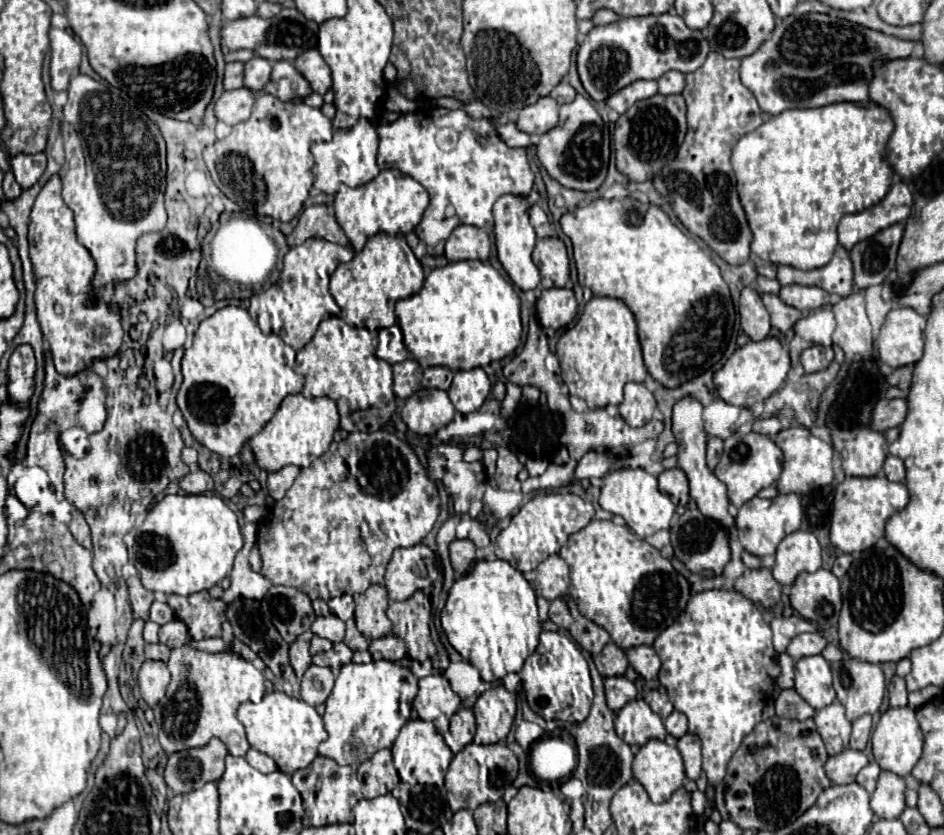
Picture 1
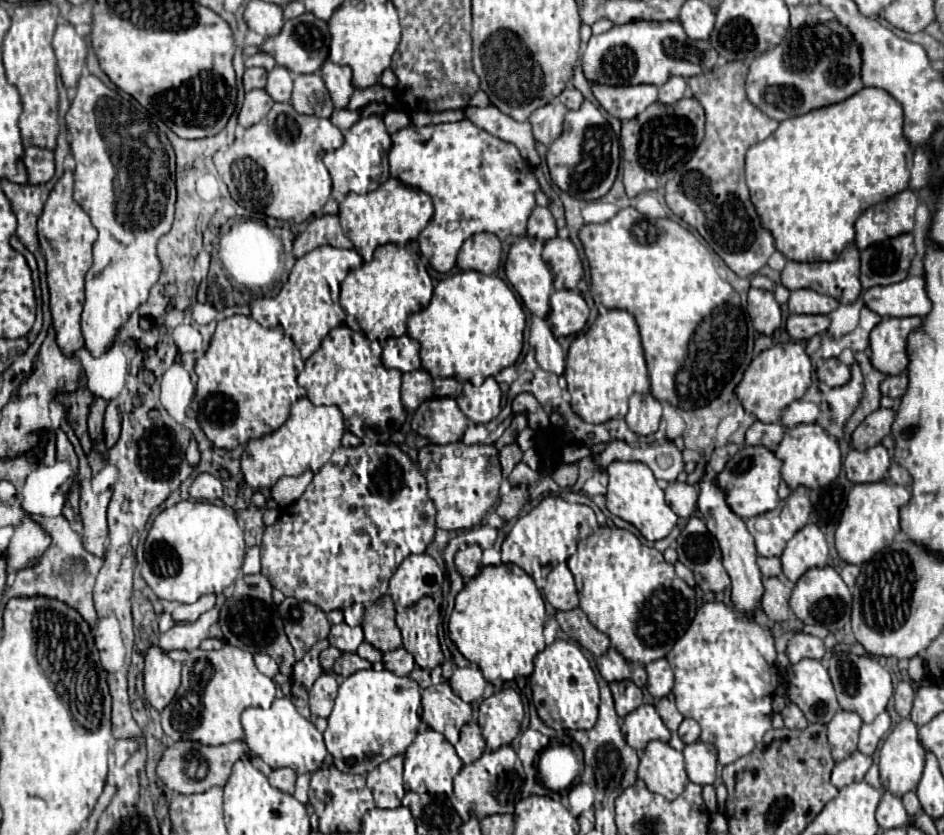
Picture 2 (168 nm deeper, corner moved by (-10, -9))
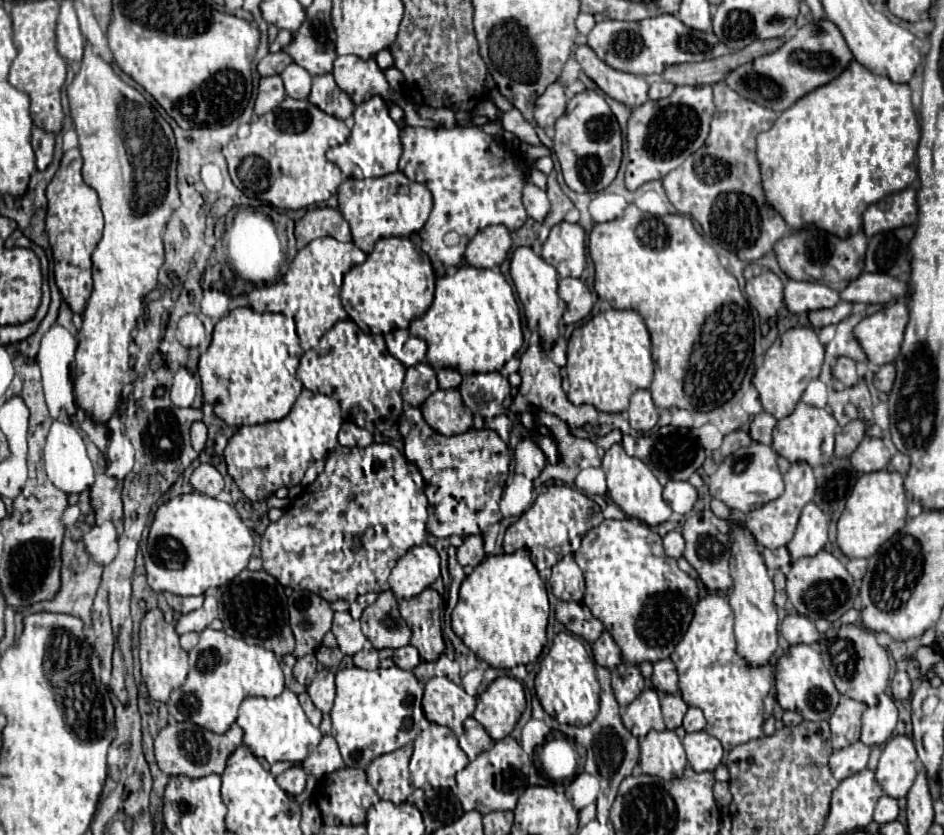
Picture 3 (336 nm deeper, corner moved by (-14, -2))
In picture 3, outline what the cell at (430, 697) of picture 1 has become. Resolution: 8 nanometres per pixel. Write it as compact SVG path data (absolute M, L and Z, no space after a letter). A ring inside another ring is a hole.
M432 677L424 685L422 711L430 725L438 723L454 731L456 739L463 734L466 717L474 713L476 697L470 697L460 685L446 677Z

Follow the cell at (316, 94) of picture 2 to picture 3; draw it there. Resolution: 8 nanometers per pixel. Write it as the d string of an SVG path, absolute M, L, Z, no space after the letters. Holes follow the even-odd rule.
M318 75L312 83L312 93L308 97L310 103L326 111L328 115L334 115L336 119L348 119L354 113L354 103L348 93L344 93L332 75Z

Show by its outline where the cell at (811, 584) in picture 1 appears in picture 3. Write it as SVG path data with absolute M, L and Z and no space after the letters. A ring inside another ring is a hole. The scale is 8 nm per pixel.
M824 549L814 557L804 557L804 559L792 561L792 567L790 567L786 579L788 579L786 595L790 597L794 609L800 615L806 615L810 621L816 621L816 619L834 621L840 615L844 615L850 607L856 605L858 587L854 585L852 575L832 553L828 553Z

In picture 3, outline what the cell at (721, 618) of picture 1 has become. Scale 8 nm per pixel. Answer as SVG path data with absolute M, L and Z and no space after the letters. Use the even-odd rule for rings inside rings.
M706 595L694 607L694 619L672 653L672 661L680 675L682 699L690 707L698 707L706 717L706 733L716 737L724 751L740 743L762 737L764 697L774 685L772 665L752 669L734 651L734 613L720 595Z

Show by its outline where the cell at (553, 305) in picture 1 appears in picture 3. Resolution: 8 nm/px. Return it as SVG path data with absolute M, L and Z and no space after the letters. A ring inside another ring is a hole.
M574 277L560 279L558 293L566 303L564 323L572 325L572 323L578 323L590 315L592 305L594 305L592 295L590 295L590 289L580 279L574 279Z

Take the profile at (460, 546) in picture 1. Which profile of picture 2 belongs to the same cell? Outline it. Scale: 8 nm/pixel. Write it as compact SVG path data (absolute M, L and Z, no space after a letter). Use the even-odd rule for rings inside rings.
M478 544L458 550L458 554L454 558L456 568L464 578L474 578L480 572L480 568L482 568L480 560L482 560L482 548Z

